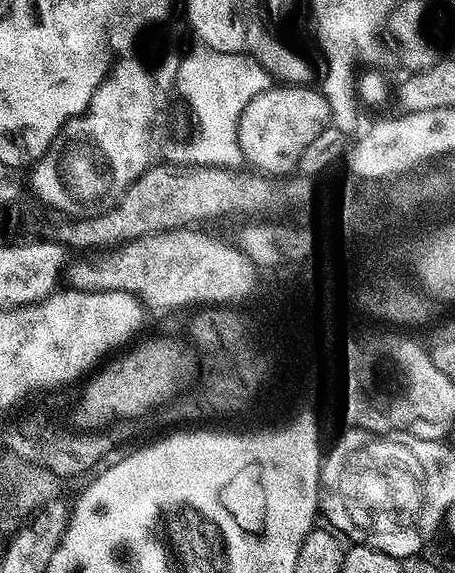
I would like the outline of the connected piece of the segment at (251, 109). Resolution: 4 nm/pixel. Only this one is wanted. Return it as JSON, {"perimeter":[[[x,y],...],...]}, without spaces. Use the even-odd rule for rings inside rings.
{"perimeter":[[[272,85],[247,102],[239,117],[236,137],[244,160],[256,172],[268,177],[290,176],[287,174],[296,170],[306,146],[328,126],[327,96],[313,88],[311,85]]]}

